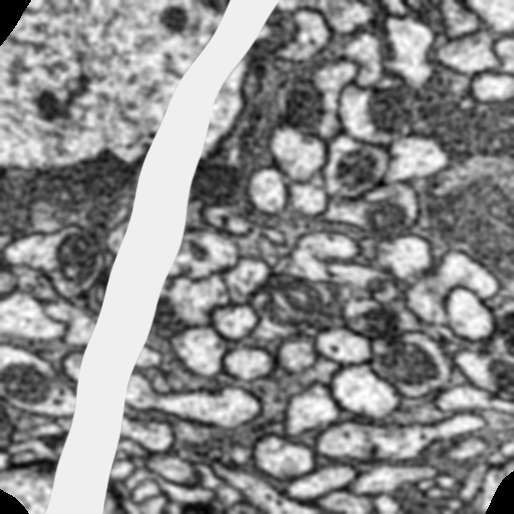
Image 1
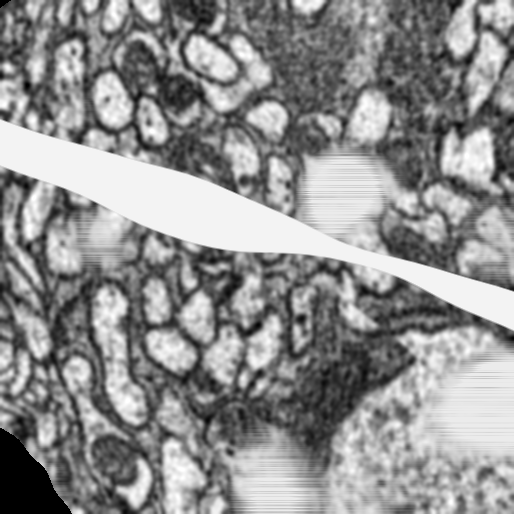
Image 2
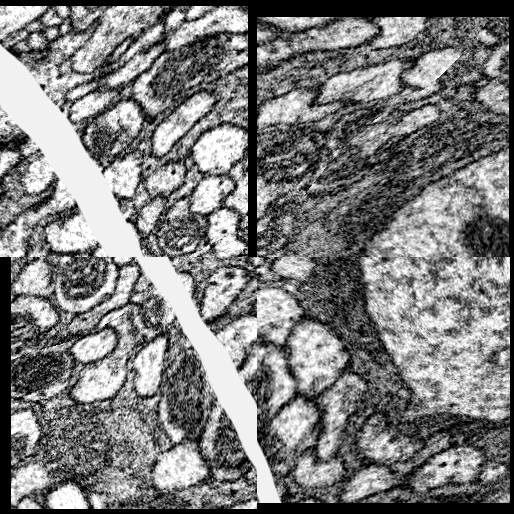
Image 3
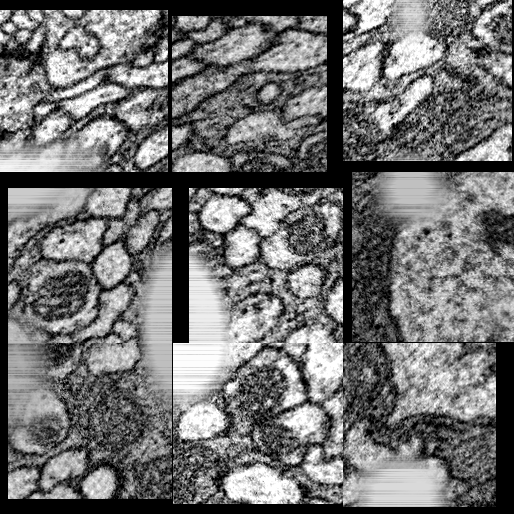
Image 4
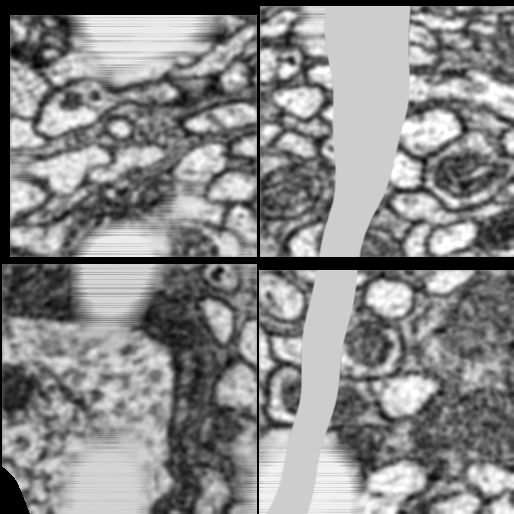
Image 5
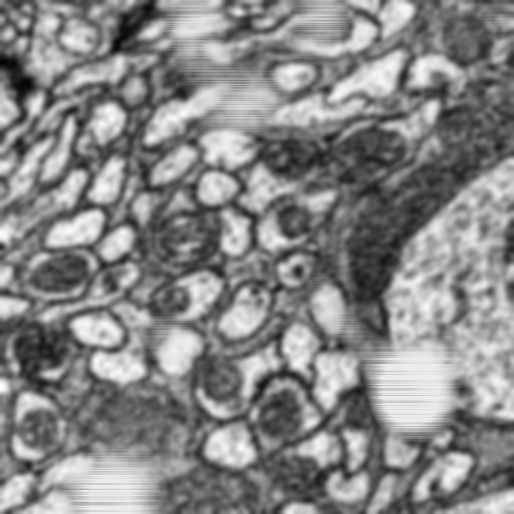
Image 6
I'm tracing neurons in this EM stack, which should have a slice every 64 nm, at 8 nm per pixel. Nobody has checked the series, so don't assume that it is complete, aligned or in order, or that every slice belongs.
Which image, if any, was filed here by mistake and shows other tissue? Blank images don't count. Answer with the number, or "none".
none

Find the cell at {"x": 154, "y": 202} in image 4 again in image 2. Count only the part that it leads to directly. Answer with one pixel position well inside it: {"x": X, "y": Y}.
{"x": 157, "y": 305}

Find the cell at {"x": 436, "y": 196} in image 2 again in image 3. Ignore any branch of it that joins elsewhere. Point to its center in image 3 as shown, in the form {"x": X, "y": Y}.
{"x": 325, "y": 475}

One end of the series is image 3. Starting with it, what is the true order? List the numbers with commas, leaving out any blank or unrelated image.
3, 4, 5, 6, 1, 2

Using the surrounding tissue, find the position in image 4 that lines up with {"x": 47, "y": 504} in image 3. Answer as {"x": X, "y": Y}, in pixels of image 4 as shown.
{"x": 78, "y": 491}

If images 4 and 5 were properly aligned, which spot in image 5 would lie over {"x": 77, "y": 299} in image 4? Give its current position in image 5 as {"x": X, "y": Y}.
{"x": 456, "y": 185}

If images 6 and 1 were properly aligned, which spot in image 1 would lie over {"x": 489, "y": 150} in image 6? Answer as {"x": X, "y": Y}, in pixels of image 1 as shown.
{"x": 13, "y": 183}

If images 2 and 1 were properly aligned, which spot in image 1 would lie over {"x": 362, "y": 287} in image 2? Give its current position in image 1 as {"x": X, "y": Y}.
{"x": 270, "y": 158}

